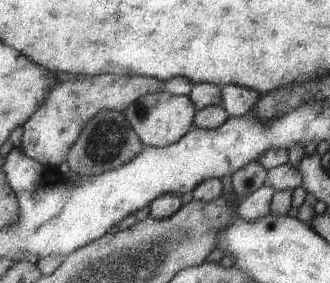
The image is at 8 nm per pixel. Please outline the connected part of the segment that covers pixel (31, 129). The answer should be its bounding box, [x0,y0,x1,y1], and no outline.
[19,76,163,168]

